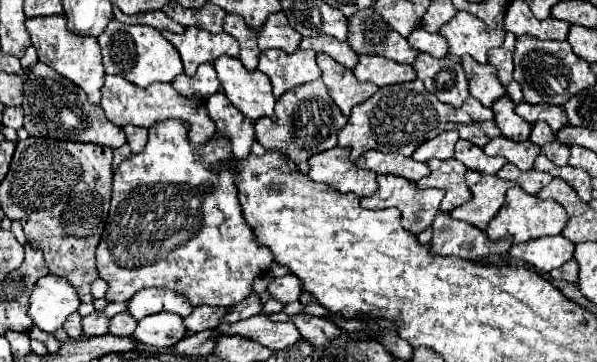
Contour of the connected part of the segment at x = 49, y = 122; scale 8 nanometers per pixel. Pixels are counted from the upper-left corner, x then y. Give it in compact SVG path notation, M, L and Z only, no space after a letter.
M43 62L33 64L29 70L21 72L25 78L23 84L23 128L29 132L29 136L45 136L55 140L77 140L77 142L93 142L99 146L119 148L123 146L125 132L123 128L111 124L105 116L101 106L93 106L87 102L85 92L69 82L65 76L55 72Z

